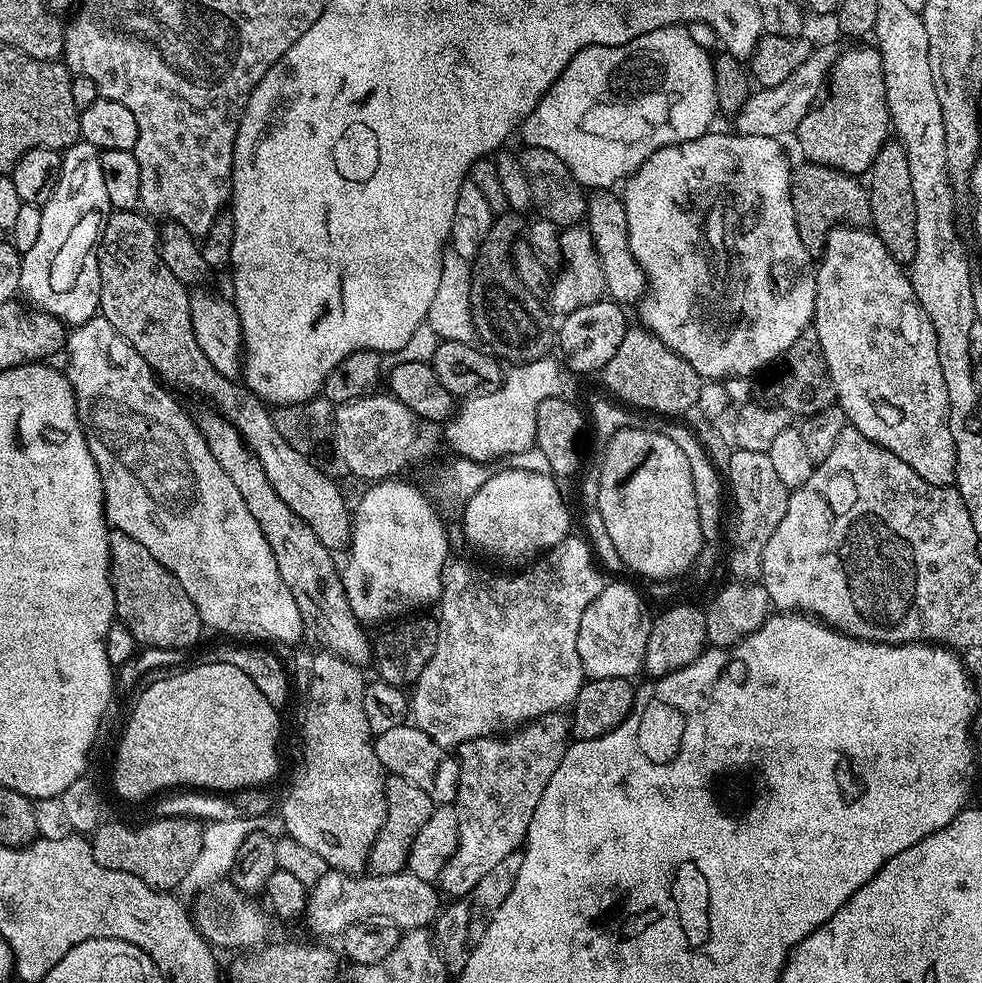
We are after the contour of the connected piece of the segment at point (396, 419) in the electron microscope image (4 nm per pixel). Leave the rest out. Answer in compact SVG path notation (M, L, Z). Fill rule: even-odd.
M373 394L335 405L336 448L346 462L348 472L363 482L387 480L401 475L413 455L418 433L418 417L390 394Z

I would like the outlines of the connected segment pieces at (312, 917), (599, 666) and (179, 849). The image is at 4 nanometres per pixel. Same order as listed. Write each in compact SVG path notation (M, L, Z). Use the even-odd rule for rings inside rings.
M330 870L316 884L311 885L306 917L309 926L320 938L339 937L348 929L349 924L367 920L393 924L401 930L428 928L441 911L440 900L441 893L433 881L418 878L407 870L385 876Z
M608 582L598 596L586 606L586 612L582 614L582 622L578 626L578 658L584 667L585 677L594 680L602 678L626 680L635 677L635 672L639 673L643 669L650 620L649 617L644 617L645 597L641 596L628 584Z
M168 816L165 820L152 820L149 824L138 825L137 828L131 828L128 824L105 822L90 836L94 862L110 870L134 874L134 878L142 878L142 882L152 888L179 889L190 866L194 866L194 858L198 858L204 833L201 821L191 820L196 818L188 816Z

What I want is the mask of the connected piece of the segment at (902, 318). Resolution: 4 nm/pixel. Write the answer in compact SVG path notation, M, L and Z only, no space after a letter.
M841 226L828 232L828 237L824 240L824 254L816 268L814 331L832 379L832 389L836 392L835 403L844 412L845 421L862 434L866 434L866 438L870 438L878 446L890 450L890 454L902 458L902 462L906 462L906 466L910 466L910 470L914 470L918 478L926 478L926 482L934 486L949 487L956 479L956 437L953 421L948 415L950 402L946 398L946 381L942 378L942 366L938 362L934 326L930 326L930 318L926 318L922 306L916 300L911 275L893 258L876 233L867 227Z

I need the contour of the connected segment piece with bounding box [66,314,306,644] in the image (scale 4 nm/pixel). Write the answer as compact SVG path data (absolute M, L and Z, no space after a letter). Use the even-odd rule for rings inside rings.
M97 314L85 324L75 325L66 336L67 352L66 375L76 398L76 413L80 415L80 427L84 429L88 449L98 466L98 474L102 478L104 515L108 517L109 525L115 531L130 534L130 538L134 538L134 542L142 542L142 546L146 546L146 550L150 550L150 554L154 554L154 558L158 558L158 562L162 562L162 566L166 566L166 570L170 570L170 574L174 574L174 578L178 578L178 582L182 582L182 590L186 590L186 594L190 594L190 602L194 602L200 615L201 625L205 629L213 628L216 632L229 632L232 635L229 637L232 638L248 638L248 635L252 635L251 639L256 642L277 640L280 644L298 643L303 638L304 632L306 636L306 625L298 610L298 602L294 602L294 594L290 594L286 582L280 580L270 542L262 534L254 514L250 514L250 510L246 510L246 502L242 502L242 494L238 494L238 486L234 486L234 482L230 482L226 470L222 470L222 466L218 466L218 462L214 462L214 454L210 454L210 446L202 438L197 421L193 417L191 420L180 409L179 402L167 392L169 389L157 379L152 367L142 358L142 354L138 354L138 350L134 350L134 346L130 346L130 342L126 342L126 338L122 338L122 334L118 334L118 330L114 330L114 326L110 326L110 322L106 322L103 316Z

